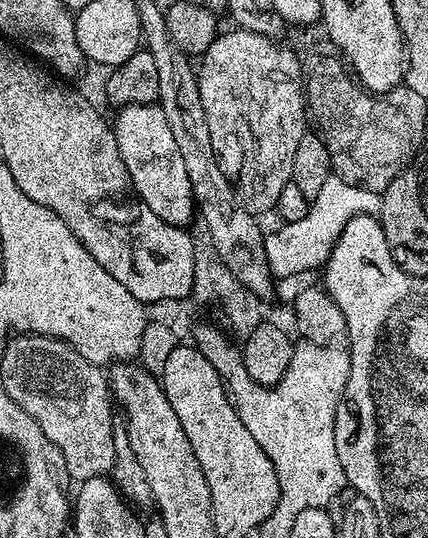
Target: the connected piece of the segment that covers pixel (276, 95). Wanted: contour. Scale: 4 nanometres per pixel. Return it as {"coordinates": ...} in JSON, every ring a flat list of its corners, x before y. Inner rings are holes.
{"coordinates":[[231,28,231,33,226,31,219,32,216,40,207,47,206,52,201,54,200,61,202,66,197,66,196,72,199,83,200,101,204,107,204,119,208,121,209,134,212,137,212,151,216,155,216,160,220,165,221,171,227,176,227,179,234,187,234,192,239,200,245,205,248,212,261,215,277,206,281,192,290,182,293,182,292,175,292,159,296,159,296,147,300,143,300,139,304,139,304,135,308,132,308,114,306,112,306,90,302,87,302,63,299,54,294,54,288,46,282,45,281,40,273,37,265,37,264,35,256,35,252,31,244,31,243,29]]}

